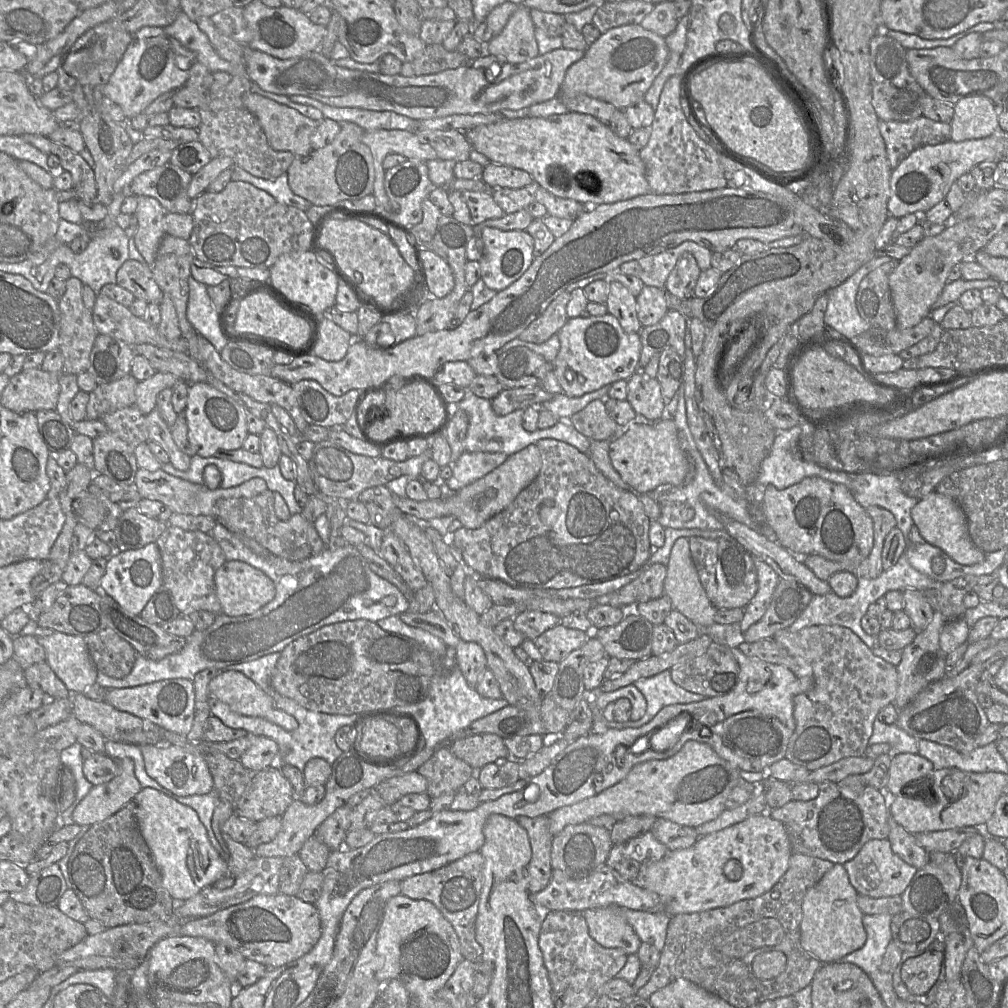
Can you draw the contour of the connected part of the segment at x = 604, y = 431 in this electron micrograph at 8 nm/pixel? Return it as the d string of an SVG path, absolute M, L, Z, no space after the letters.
M595 399L570 417L572 425L590 440L610 439L619 433L620 426L608 414L604 401Z

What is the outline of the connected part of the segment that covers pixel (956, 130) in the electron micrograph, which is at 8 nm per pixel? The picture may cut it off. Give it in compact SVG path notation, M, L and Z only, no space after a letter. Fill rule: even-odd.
M985 96L962 98L954 105L951 141L982 139L1000 132L997 106Z

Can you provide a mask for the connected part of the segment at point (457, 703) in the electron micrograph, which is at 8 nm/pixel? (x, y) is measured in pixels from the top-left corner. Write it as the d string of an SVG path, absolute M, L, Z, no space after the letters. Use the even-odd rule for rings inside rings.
M389 616L377 621L377 624L384 630L405 635L418 642L431 654L437 664L437 673L431 681L425 698L417 703L395 707L398 711L409 712L416 718L423 733L423 748L437 749L454 735L460 734L477 719L494 713L509 704L504 698L484 698L475 687L469 685L456 662L455 648L448 647L440 638L404 623L399 616Z

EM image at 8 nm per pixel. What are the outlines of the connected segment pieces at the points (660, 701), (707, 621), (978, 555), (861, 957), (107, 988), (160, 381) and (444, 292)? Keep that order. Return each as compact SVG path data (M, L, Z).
M665 670L651 677L641 678L634 682L635 687L643 694L647 702L646 712L636 721L608 721L602 711L592 701L593 724L599 727L623 729L638 728L648 723L663 707L671 704L688 704L706 698L678 686L671 678L670 670Z
M680 537L675 541L666 567L667 574L663 591L672 601L673 609L681 612L700 629L713 625L715 623L714 616L718 609L710 602L700 582L698 571L691 557L688 538Z
M936 491L929 493L912 508L911 517L925 541L945 551L955 562L974 565L985 560L986 553L977 548L970 538L965 513L950 497Z
M888 914L863 915L862 924L867 935L864 946L835 962L854 964L870 977L882 964L891 942L891 919L892 916Z
M109 968L97 969L97 970L80 970L76 974L71 975L66 980L61 982L59 984L60 986L58 986L56 989L53 990L50 997L55 997L59 992L61 992L62 990L64 990L65 988L67 988L70 985L89 984L89 985L95 986L98 989L100 989L103 992L103 994L108 999L110 999L113 1003L117 971L123 971L123 970L113 970L113 969L109 969Z
M156 372L152 377L137 382L135 387L135 406L143 415L148 415L156 407L158 394L166 389L172 388L179 380L171 373Z
M421 250L420 255L425 268L429 296L436 298L447 296L455 285L450 266L432 251Z

